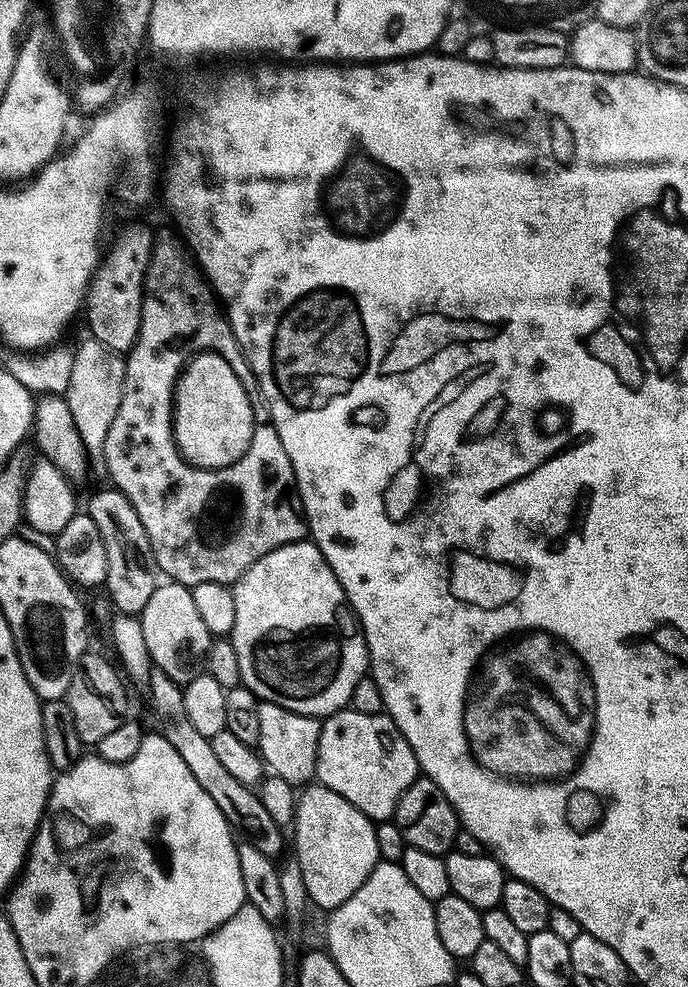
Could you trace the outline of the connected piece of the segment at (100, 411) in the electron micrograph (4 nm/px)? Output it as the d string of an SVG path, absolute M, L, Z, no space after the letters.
M85 338L80 345L75 345L72 357L74 367L70 370L70 386L66 389L70 418L74 418L74 426L78 426L78 438L82 438L82 446L88 455L91 475L104 478L108 475L104 461L106 434L122 402L125 357L91 338Z

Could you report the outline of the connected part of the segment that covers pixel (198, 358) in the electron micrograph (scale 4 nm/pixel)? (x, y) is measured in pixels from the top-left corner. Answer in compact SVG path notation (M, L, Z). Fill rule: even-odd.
M200 352L185 365L173 393L173 436L180 455L195 468L232 465L252 441L256 408L230 364L216 352Z

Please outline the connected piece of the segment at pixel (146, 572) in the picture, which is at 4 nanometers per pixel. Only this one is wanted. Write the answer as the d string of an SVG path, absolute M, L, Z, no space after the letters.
M105 486L88 500L86 511L94 518L94 526L102 534L102 542L106 542L106 596L114 605L117 613L138 614L150 602L150 594L154 594L158 583L156 559L150 546L150 538L146 538L146 526L142 526L142 518L138 518L138 510L130 506L130 498L119 492L117 488Z

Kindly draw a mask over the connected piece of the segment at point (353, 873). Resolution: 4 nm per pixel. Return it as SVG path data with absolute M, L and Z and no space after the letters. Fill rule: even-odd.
M312 782L307 785L296 797L296 852L294 859L301 867L302 880L305 883L307 899L317 904L323 910L331 910L342 906L358 886L366 882L366 878L374 870L374 866L380 863L380 851L378 850L378 838L376 837L376 824L368 819L366 814L359 812L342 794L334 794L325 784Z

